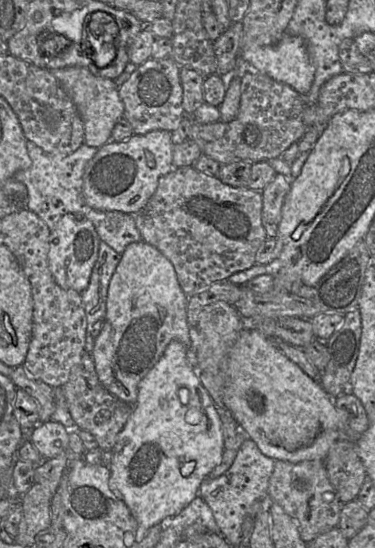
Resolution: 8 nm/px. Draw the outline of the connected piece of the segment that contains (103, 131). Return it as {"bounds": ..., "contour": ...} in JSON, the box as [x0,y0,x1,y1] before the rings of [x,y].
{"bounds":[49,67,124,149],"contour":[[[64,67],[49,71],[70,96],[83,121],[84,143],[99,149],[110,141],[115,124],[124,116],[124,104],[114,80],[96,76],[83,67]]]}

